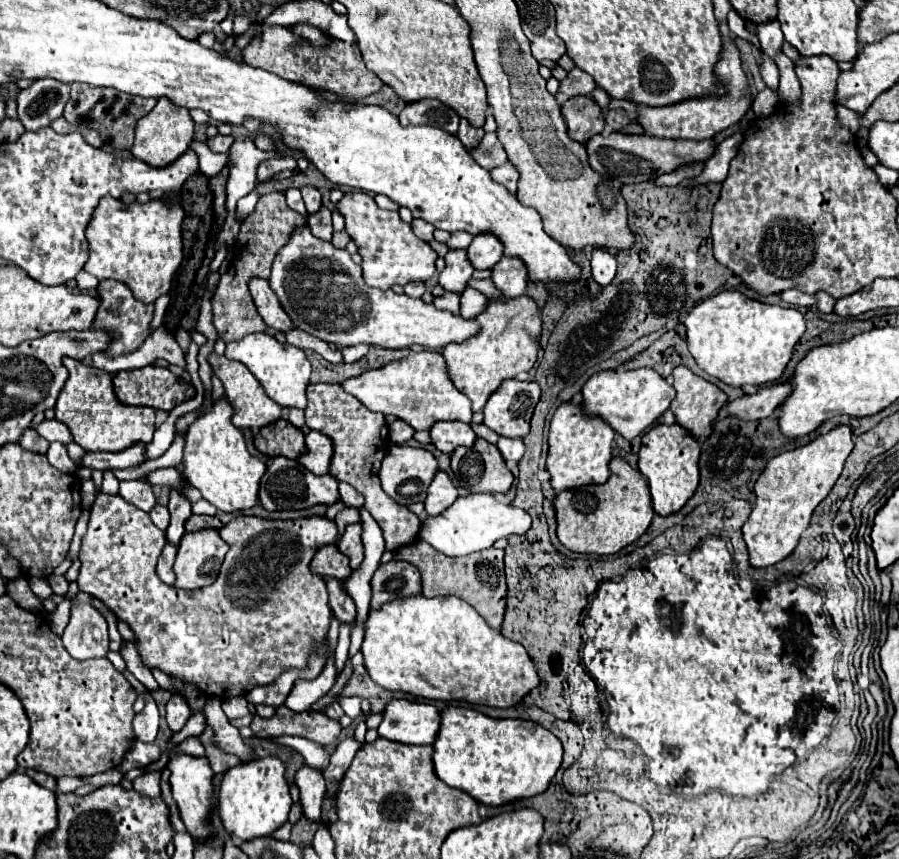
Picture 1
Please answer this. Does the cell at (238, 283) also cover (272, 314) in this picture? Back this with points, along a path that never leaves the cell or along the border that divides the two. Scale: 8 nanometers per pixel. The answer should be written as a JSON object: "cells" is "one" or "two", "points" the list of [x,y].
{"cells":"two","points":[[269,279],[254,276],[248,282],[248,290],[252,295],[256,310],[267,324],[269,330]]}

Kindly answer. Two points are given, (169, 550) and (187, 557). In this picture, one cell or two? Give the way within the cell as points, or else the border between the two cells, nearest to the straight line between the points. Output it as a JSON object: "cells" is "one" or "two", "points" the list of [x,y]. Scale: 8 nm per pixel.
{"cells":"two","points":[[173,586],[174,582],[176,582],[176,573],[174,572],[173,565],[175,562],[178,547]]}

